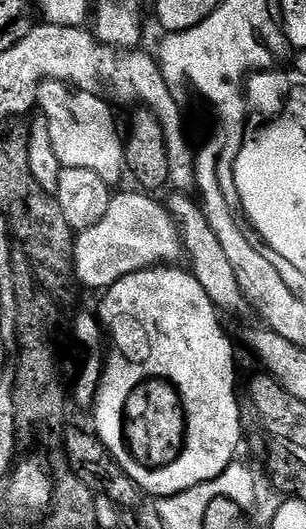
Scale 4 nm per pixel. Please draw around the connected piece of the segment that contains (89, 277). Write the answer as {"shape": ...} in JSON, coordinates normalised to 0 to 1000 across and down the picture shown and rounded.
{"shape":[[[471,361],[395,363],[359,376],[350,405],[310,427],[261,433],[232,463],[232,505],[248,535],[340,548],[415,518],[588,493],[598,463],[588,437],[549,391]]]}

